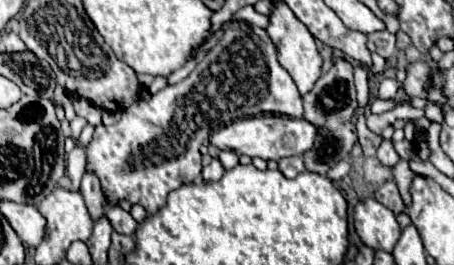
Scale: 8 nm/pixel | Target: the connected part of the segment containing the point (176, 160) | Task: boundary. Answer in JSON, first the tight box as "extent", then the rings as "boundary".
{"extent":[85,21,303,215],"boundary":[[[243,21],[231,23],[223,39],[205,55],[205,59],[177,85],[165,87],[155,93],[149,101],[137,101],[123,111],[123,117],[113,125],[97,125],[91,143],[85,147],[87,167],[85,171],[95,173],[101,181],[101,189],[107,197],[109,207],[117,207],[119,201],[143,205],[149,215],[165,207],[167,195],[185,183],[193,183],[201,177],[201,143],[213,129],[219,129],[225,119],[251,117],[259,113],[279,113],[289,117],[303,117],[303,99],[291,75],[279,65],[275,45],[269,41],[265,29],[253,27]]]}

